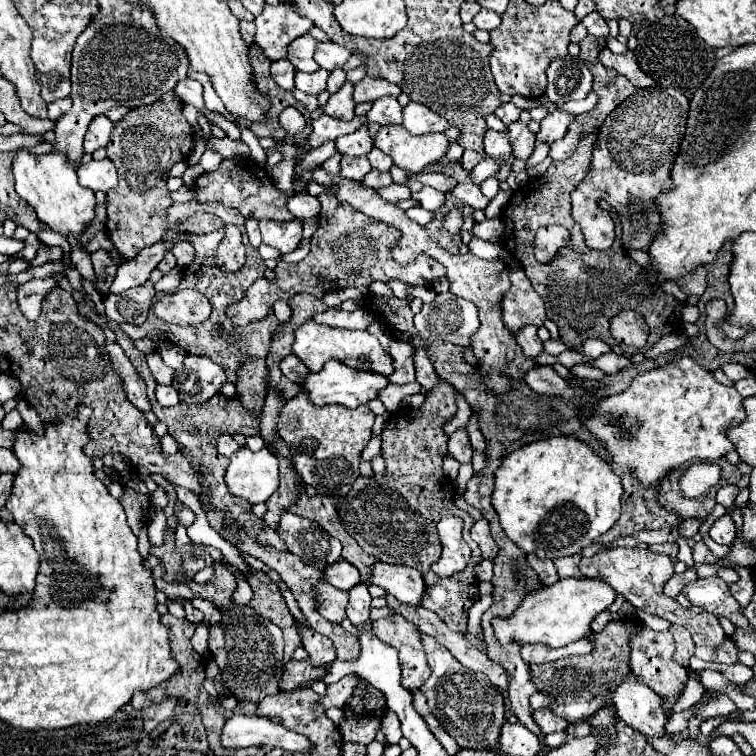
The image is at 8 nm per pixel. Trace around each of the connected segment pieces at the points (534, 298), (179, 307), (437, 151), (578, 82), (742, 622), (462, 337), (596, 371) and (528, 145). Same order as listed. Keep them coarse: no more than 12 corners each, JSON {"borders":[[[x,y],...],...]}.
{"borders":[[[522,268],[509,270],[501,302],[505,326],[543,326],[543,300]],[[201,292],[161,296],[153,312],[165,322],[205,322],[211,306]],[[381,126],[375,146],[407,172],[449,150],[445,134],[411,136]],[[579,58],[547,68],[545,96],[553,104],[583,100],[591,72]],[[719,576],[689,582],[683,596],[739,628],[749,628]],[[445,292],[415,314],[423,340],[471,346],[477,308]],[[586,364],[570,368],[581,379],[602,380],[606,374]],[[521,122],[509,126],[513,156],[533,154],[535,134]]]}

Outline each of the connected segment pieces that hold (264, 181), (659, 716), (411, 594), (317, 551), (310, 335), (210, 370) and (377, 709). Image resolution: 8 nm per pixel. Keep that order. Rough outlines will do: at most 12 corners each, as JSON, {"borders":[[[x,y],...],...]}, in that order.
{"borders":[[[251,158],[197,178],[197,202],[245,218],[293,220],[287,198]],[[635,674],[613,690],[617,716],[643,736],[665,734],[671,712]],[[375,562],[369,584],[403,604],[421,604],[425,582],[415,568]],[[285,512],[275,532],[317,570],[341,558],[341,542],[313,520]],[[307,320],[293,354],[311,372],[339,358],[357,370],[393,374],[393,360],[365,330]],[[187,354],[173,388],[181,402],[197,404],[219,394],[223,368]],[[367,680],[343,706],[345,742],[371,744],[385,700],[367,692]]]}

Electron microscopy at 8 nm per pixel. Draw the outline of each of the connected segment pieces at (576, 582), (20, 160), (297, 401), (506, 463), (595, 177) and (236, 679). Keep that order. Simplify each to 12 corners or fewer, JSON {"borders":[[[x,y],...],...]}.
{"borders":[[[563,578],[527,594],[501,644],[561,648],[589,634],[617,592]],[[61,152],[13,160],[15,190],[61,236],[81,238],[95,194]],[[313,406],[277,418],[297,472],[345,496],[373,428],[369,406]],[[575,438],[495,470],[507,538],[541,560],[621,516],[621,478]],[[661,86],[599,128],[579,194],[607,200],[625,248],[661,232],[653,200],[685,134],[689,100]],[[223,560],[193,596],[223,614],[225,688],[255,704],[279,692],[283,632],[231,602]]]}

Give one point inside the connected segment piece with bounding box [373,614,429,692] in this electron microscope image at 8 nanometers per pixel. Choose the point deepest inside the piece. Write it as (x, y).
(396, 631)

